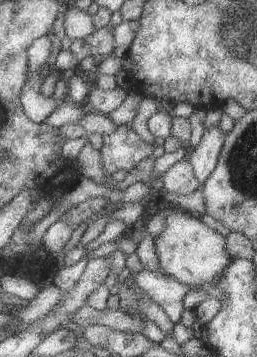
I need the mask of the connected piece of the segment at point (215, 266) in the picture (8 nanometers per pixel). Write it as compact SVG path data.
M166 207L162 212L165 220L164 229L153 240L162 273L173 276L179 283L188 287L208 285L231 261L226 250L225 238L202 223L195 215Z

